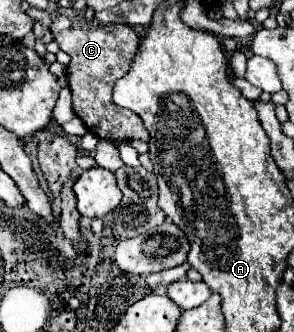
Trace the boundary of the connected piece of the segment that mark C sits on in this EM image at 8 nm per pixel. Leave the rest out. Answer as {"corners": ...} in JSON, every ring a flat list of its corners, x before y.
{"corners":[[102,25,102,27,78,27,64,29,54,35,54,41,62,51,70,55,68,85,72,89,74,113,86,123,88,131,108,141,150,141,148,129,136,113,118,107,112,101,112,85,128,71,130,61,138,49,138,35,128,25]]}

